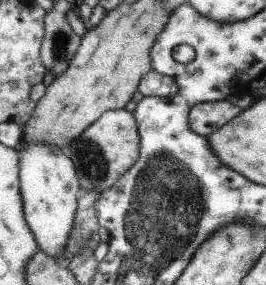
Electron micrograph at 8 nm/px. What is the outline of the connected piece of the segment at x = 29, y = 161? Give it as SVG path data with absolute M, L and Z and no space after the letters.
M29 144L21 149L21 191L23 207L26 212L26 222L30 231L34 233L41 252L61 259L63 250L70 245L78 213L79 191L82 184L78 178L77 164L65 149L61 151L57 146Z

